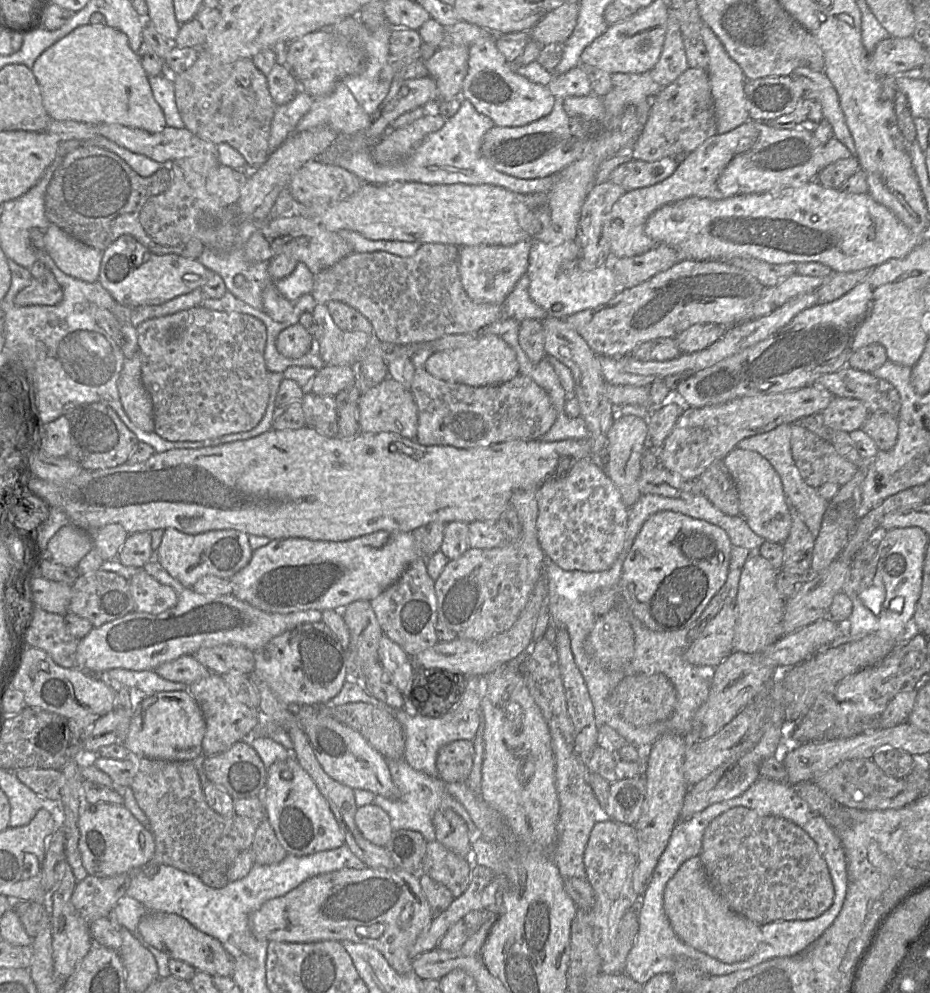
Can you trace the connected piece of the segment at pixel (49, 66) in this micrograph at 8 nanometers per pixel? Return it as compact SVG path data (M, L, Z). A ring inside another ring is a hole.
M106 24L74 29L46 49L31 70L51 120L120 124L149 133L161 132L167 126L163 110L153 96L149 76L131 49L127 35Z

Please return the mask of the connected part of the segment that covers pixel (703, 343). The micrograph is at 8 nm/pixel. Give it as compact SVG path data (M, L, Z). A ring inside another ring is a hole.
M699 323L676 335L677 346L682 354L706 349L719 340L726 331L725 326L715 323Z

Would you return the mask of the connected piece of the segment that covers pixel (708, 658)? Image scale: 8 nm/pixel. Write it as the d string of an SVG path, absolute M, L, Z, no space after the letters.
M735 603L725 605L685 652L685 659L699 668L713 669L733 651Z

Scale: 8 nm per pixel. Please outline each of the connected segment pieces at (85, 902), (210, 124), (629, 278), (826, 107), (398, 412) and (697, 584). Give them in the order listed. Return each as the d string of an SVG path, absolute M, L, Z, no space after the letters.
M130 870L111 877L86 876L83 880L76 883L71 896L73 907L88 924L99 918L108 917L117 901L125 896L133 876L141 870Z
M200 49L195 63L172 79L185 128L215 145L227 143L244 157L249 170L264 164L269 156L270 127L277 105L270 95L266 76L251 58L223 63Z
M665 244L636 256L617 257L610 253L604 267L610 270L623 289L640 285L656 274L666 271L682 259L679 253Z
M806 67L794 69L791 76L807 77L820 87L820 94L817 100L822 108L823 119L831 125L833 137L844 144L852 156L856 156L854 141L846 125L839 97L827 76L823 72L813 71Z
M388 376L380 384L360 395L358 421L361 433L393 432L408 439L415 439L418 427L417 404L409 389Z
M657 512L637 534L625 557L618 585L595 593L594 613L597 616L607 613L623 598L648 629L657 632L682 629L702 614L724 585L732 547L728 534L719 526L678 512Z

